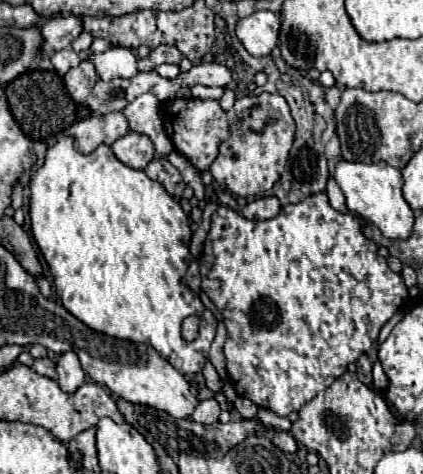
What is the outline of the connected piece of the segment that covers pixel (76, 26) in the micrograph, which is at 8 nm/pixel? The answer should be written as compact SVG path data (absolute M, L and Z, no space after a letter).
M53 16L41 28L43 34L43 54L51 56L55 50L69 48L69 44L83 32L83 22L79 16Z

